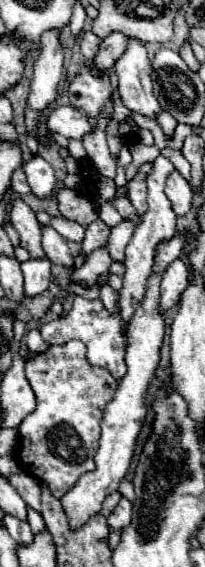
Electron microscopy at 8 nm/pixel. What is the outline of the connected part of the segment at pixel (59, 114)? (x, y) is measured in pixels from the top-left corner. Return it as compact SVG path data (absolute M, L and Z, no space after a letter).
M71 106L53 108L53 112L47 116L45 124L47 124L47 128L51 132L63 134L65 138L81 140L85 134L91 132L91 126L89 126L87 118L79 110L71 108Z

